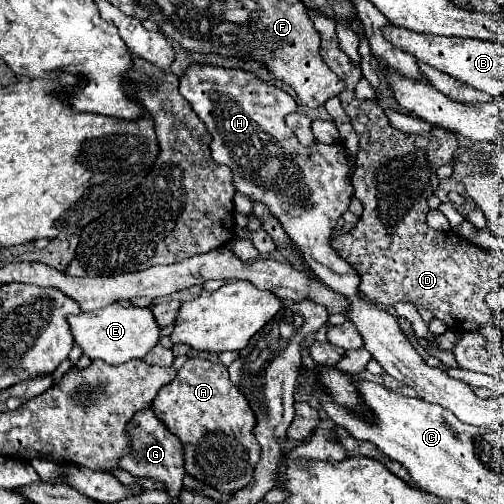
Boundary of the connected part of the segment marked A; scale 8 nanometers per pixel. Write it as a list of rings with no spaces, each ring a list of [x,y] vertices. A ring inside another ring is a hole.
[[[201,357],[187,359],[177,377],[159,389],[151,409],[159,421],[179,437],[185,471],[191,477],[221,493],[237,493],[249,485],[255,465],[261,459],[261,445],[253,435],[255,415],[247,399],[231,385],[225,365]]]

